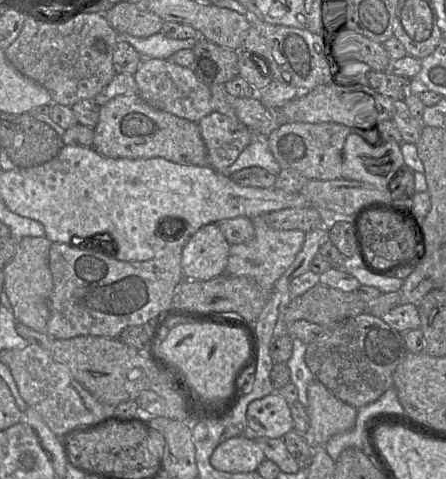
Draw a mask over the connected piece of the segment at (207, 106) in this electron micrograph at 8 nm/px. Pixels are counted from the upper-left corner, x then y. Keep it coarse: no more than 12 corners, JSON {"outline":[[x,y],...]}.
{"outline":[[143,58],[133,76],[156,109],[196,123],[214,112],[191,68]]}

